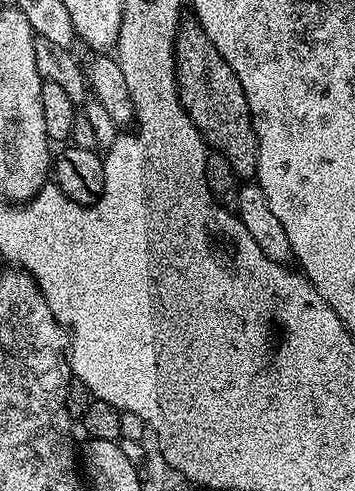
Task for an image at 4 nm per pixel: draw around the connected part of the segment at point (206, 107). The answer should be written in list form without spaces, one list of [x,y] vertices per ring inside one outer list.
[[[194,18],[184,19],[175,32],[175,81],[179,87],[181,106],[203,136],[203,143],[208,149],[227,157],[240,181],[250,181],[257,170],[259,143],[245,90],[241,90],[237,74],[233,74],[229,62],[221,58],[209,34],[205,34],[199,21]]]

